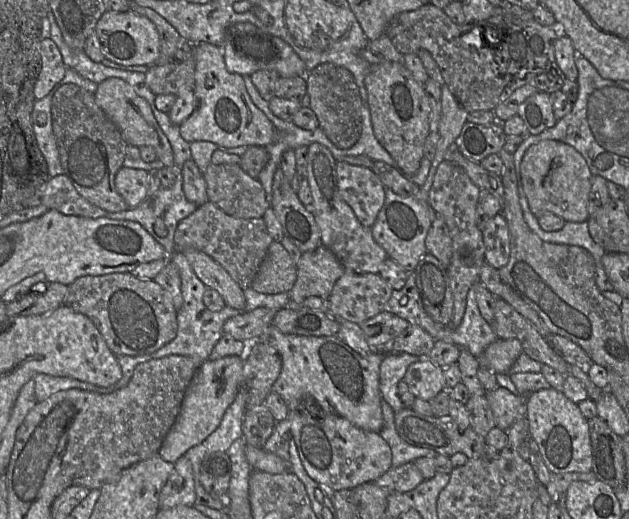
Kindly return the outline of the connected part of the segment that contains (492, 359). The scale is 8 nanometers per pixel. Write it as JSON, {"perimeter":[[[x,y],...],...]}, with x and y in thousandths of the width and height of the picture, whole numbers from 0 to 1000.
{"perimeter":[[[792,651],[774,667],[760,696],[763,707],[771,707],[787,721],[806,721],[830,680],[825,655]]]}

